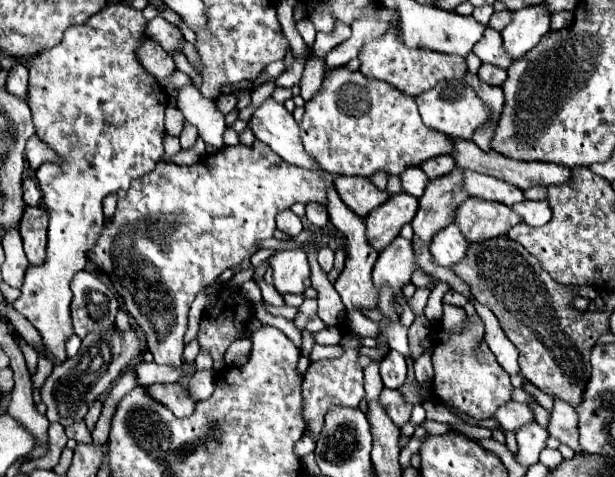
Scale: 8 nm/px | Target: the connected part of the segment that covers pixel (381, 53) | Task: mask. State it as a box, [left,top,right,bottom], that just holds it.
[358,18,468,96]

